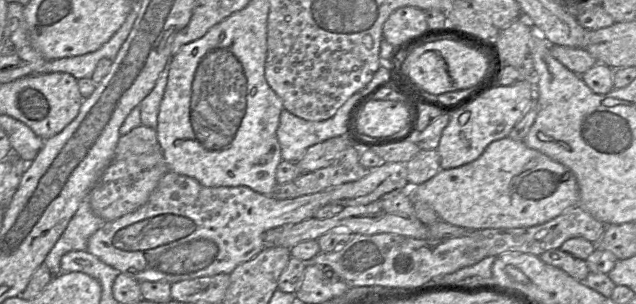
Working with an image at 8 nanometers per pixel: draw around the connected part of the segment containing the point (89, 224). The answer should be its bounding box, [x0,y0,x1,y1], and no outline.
[43,198,105,278]

